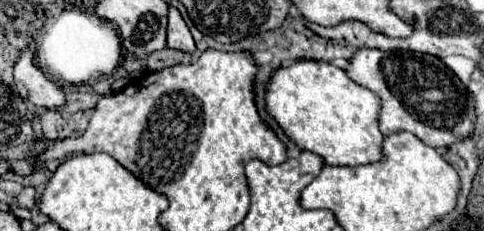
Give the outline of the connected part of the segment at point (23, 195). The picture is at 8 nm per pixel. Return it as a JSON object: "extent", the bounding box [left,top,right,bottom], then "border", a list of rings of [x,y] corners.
{"extent":[16,187,36,209],"border":[[[24,187],[16,199],[18,199],[20,207],[32,209],[32,207],[34,207],[34,203],[36,203],[36,189],[34,189],[34,187]]]}

